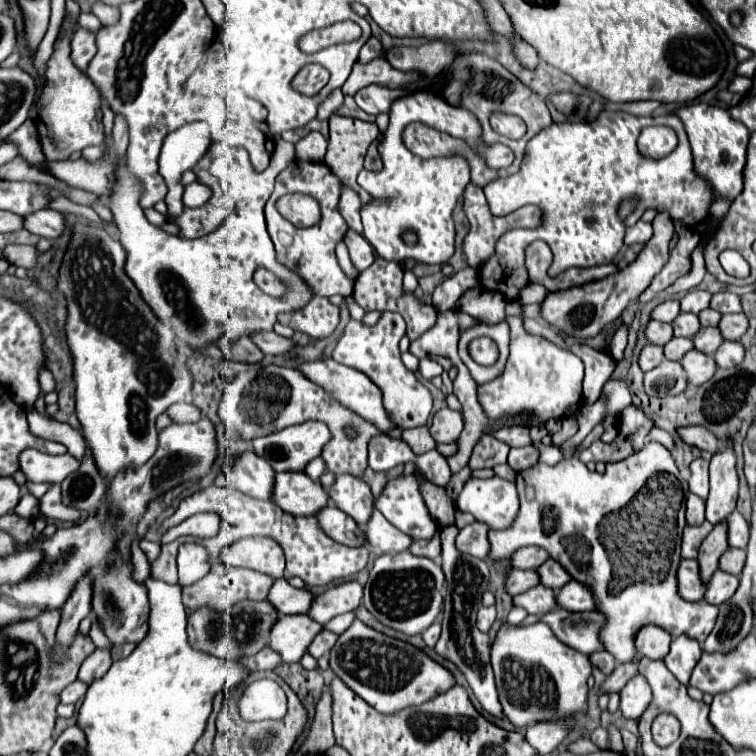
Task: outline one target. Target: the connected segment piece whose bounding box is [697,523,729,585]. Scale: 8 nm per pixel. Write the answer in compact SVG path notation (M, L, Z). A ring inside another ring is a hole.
M723 523L715 525L713 531L707 535L707 539L703 541L703 545L699 547L699 575L703 577L705 585L711 579L711 575L715 573L715 569L719 567L719 557L721 553L727 549L727 527Z

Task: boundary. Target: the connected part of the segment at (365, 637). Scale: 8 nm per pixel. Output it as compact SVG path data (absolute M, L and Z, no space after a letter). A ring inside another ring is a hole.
M353 621L331 647L329 667L361 699L381 713L395 713L405 707L421 705L455 685L453 675L431 661L423 651L409 643L381 635L361 621Z

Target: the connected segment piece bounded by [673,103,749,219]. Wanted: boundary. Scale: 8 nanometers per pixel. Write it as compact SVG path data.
M707 103L679 107L673 111L673 115L677 115L685 125L685 133L693 151L695 173L699 173L699 177L713 185L713 193L715 197L719 197L719 201L711 207L711 217L719 219L729 211L731 199L737 197L743 189L743 165L749 143L749 129L743 123L735 121L725 109Z

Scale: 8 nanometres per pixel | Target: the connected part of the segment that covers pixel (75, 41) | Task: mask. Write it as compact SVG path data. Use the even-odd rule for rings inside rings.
M77 29L75 37L71 39L71 59L75 63L77 69L85 71L87 65L91 63L91 59L97 53L97 45L95 45L95 35L87 29Z

